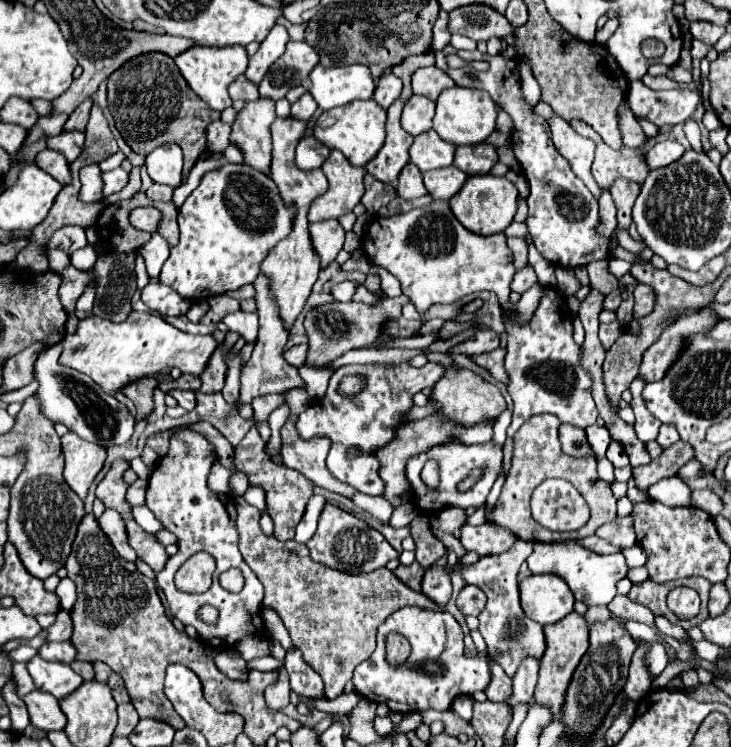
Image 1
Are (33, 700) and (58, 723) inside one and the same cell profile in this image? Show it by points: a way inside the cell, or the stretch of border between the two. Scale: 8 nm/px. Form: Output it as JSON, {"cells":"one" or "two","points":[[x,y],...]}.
{"cells":"one","points":[[45,705]]}

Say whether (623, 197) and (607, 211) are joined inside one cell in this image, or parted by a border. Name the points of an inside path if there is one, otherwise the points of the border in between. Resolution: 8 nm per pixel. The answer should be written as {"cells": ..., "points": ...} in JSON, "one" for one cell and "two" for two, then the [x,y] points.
{"cells":"two","points":[[609,189],[615,207],[617,208],[617,225]]}

